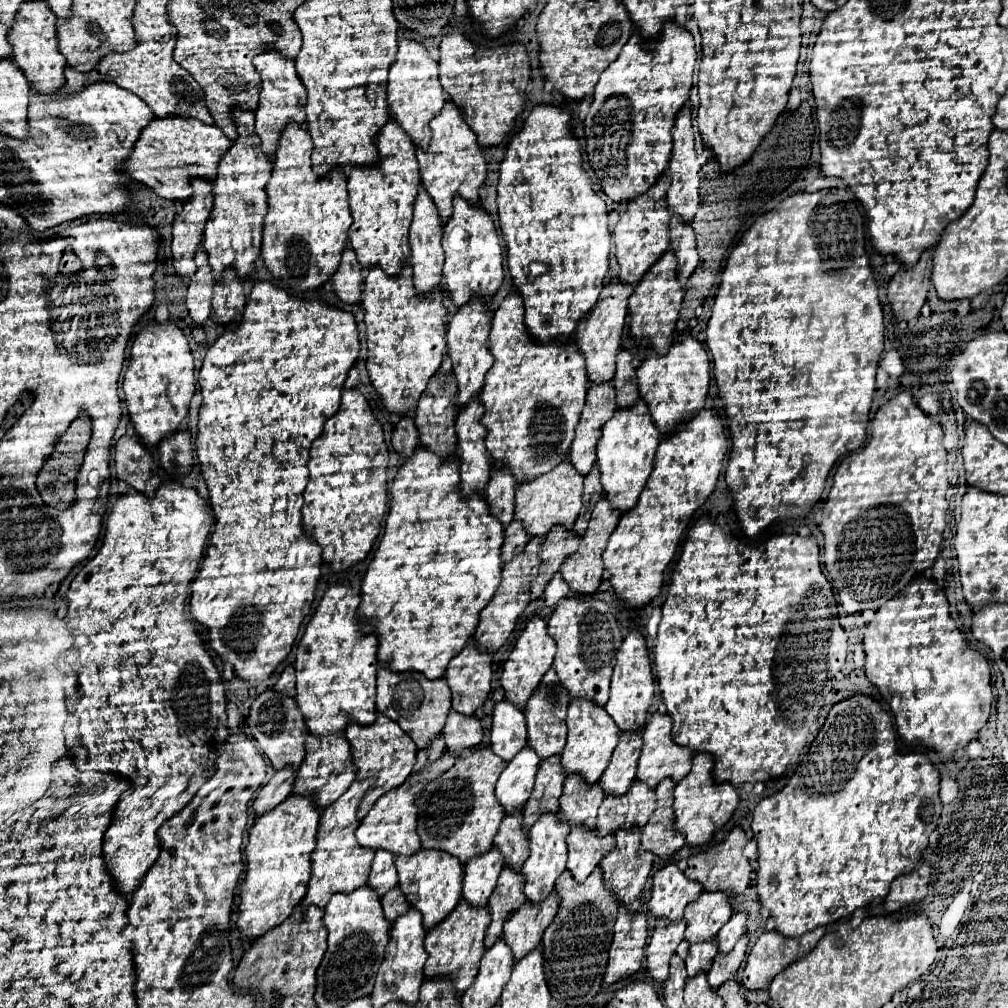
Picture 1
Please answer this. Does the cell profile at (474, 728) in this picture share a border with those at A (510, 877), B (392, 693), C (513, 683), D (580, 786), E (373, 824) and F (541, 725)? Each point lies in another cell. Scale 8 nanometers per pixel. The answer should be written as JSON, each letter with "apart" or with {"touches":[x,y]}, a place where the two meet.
{"A":"apart","B":{"touches":[445,720]},"C":"apart","D":"apart","E":{"touches":[452,752]},"F":"apart"}

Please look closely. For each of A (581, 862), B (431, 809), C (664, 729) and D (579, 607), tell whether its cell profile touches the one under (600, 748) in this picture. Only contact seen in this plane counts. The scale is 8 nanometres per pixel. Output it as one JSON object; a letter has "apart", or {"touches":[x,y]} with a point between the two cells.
{"A":"apart","B":"apart","C":"apart","D":{"touches":[589,698]}}

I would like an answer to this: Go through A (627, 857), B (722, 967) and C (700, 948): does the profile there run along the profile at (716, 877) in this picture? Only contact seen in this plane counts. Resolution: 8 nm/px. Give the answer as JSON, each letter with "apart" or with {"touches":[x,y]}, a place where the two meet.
{"A":"apart","B":"apart","C":"apart"}

